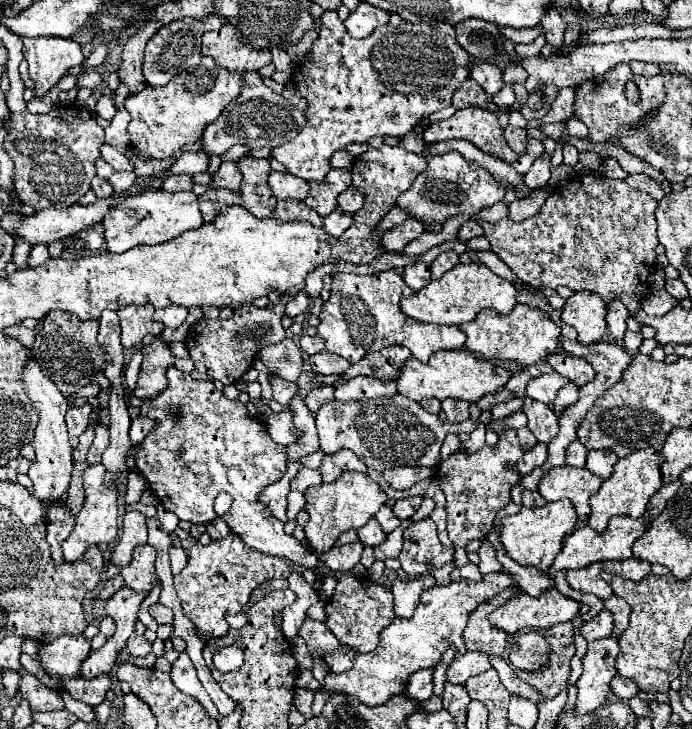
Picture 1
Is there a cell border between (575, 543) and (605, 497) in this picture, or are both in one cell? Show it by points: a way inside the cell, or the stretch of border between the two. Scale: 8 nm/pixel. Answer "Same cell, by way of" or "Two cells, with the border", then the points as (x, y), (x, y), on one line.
Two cells, with the border (587, 525), (592, 530), (600, 533), (606, 529), (610, 518), (621, 515), (631, 515), (632, 518), (642, 518), (644, 516)

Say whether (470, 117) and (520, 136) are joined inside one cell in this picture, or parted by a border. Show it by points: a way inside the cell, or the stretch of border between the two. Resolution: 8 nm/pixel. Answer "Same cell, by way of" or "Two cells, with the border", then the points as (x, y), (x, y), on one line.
Two cells, with the border (503, 128), (505, 141), (519, 155)

